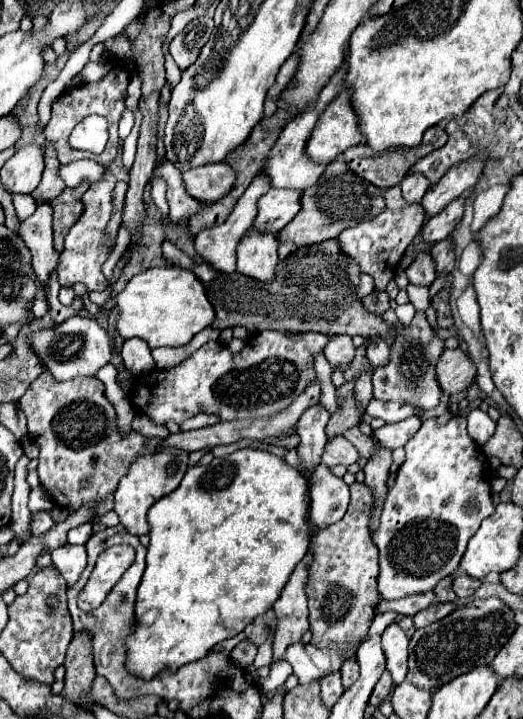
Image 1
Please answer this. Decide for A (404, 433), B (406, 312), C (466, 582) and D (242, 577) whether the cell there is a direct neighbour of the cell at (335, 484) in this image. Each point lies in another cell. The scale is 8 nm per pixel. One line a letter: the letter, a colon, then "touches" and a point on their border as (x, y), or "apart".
A: apart
B: apart
C: apart
D: touches (308, 497)

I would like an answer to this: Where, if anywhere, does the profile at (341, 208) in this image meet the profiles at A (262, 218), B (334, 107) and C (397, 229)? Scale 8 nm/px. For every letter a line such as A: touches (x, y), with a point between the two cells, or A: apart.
A: touches (294, 215)
B: touches (334, 159)
C: touches (369, 218)

